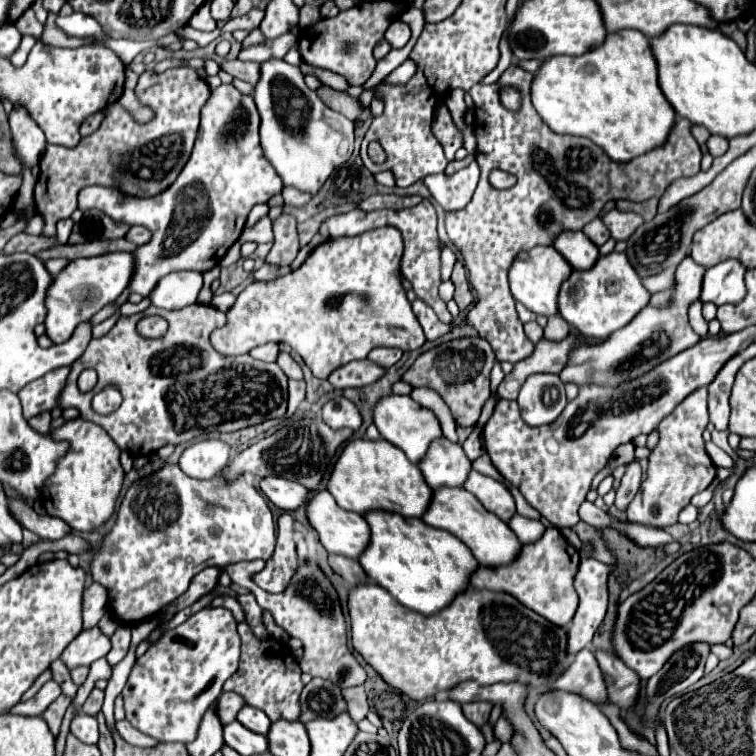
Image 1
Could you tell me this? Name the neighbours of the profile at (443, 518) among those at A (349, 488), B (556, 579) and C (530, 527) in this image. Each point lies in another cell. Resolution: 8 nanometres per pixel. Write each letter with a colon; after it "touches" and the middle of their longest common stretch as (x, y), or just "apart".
A: touches (428, 503)
B: touches (503, 562)
C: touches (514, 533)

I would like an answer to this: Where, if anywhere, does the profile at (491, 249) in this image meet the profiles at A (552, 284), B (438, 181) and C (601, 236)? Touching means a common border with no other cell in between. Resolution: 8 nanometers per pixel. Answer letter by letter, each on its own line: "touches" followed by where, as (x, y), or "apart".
A: touches (511, 265)
B: touches (473, 191)
C: touches (589, 221)

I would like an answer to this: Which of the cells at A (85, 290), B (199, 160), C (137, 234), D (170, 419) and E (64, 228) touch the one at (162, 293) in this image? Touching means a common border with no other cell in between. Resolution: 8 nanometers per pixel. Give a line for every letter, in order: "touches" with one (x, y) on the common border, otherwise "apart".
A: apart
B: touches (171, 273)
C: apart
D: touches (173, 309)
E: apart

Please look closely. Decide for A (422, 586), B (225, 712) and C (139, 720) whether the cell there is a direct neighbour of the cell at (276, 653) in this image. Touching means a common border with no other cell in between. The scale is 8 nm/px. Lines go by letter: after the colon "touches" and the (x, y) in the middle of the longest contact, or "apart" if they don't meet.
A: apart
B: touches (235, 693)
C: touches (239, 656)

